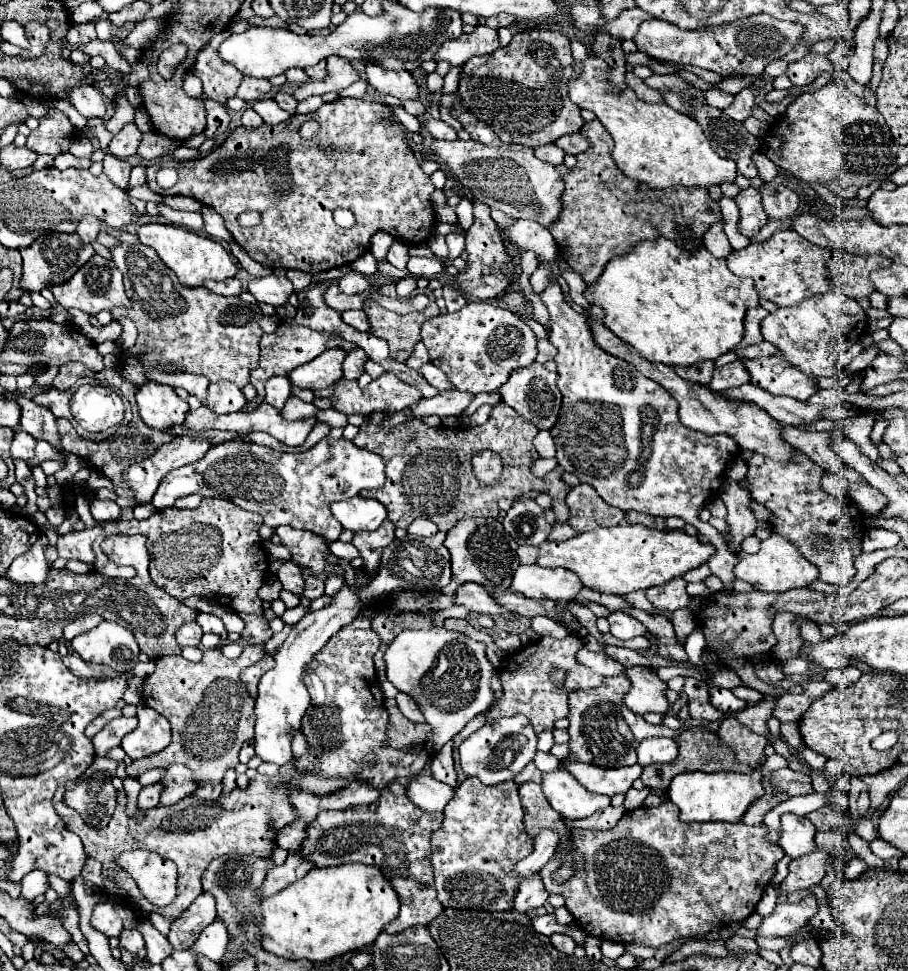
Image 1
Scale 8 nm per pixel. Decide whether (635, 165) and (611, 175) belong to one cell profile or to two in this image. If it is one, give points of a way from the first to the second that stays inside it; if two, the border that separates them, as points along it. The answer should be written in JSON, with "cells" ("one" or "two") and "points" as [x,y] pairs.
{"cells":"two","points":[[599,122],[605,126],[614,140],[611,156],[625,176],[639,182],[646,182],[646,185],[659,190],[669,189],[678,185],[686,186]]}

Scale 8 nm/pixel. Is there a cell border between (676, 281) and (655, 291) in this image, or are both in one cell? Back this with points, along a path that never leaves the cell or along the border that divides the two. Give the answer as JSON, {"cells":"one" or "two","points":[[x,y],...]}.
{"cells":"one","points":[[665,285]]}

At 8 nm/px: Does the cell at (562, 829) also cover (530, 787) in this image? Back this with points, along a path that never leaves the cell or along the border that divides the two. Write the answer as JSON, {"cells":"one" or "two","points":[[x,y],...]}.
{"cells":"one","points":[[546,811]]}

